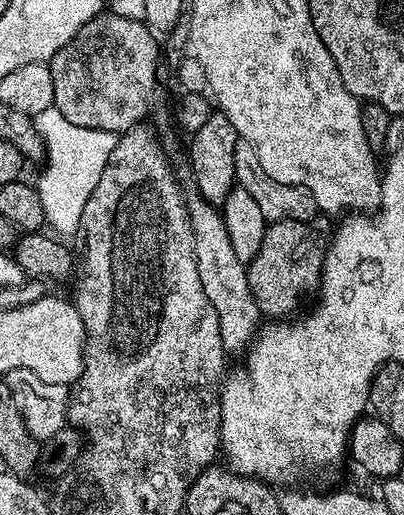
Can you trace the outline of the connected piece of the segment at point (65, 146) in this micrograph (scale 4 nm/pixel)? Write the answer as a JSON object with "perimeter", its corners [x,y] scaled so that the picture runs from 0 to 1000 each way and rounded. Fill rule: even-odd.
{"perimeter":[[[134,206],[84,227],[84,235],[111,289],[106,336],[92,348],[92,363],[101,400],[111,400],[116,435],[124,449],[149,460],[183,460],[196,449],[200,408],[210,408],[210,392],[220,392],[220,377],[230,377],[250,330],[260,330],[260,315],[270,315],[270,299],[280,299],[287,258],[181,245],[181,237]]]}

